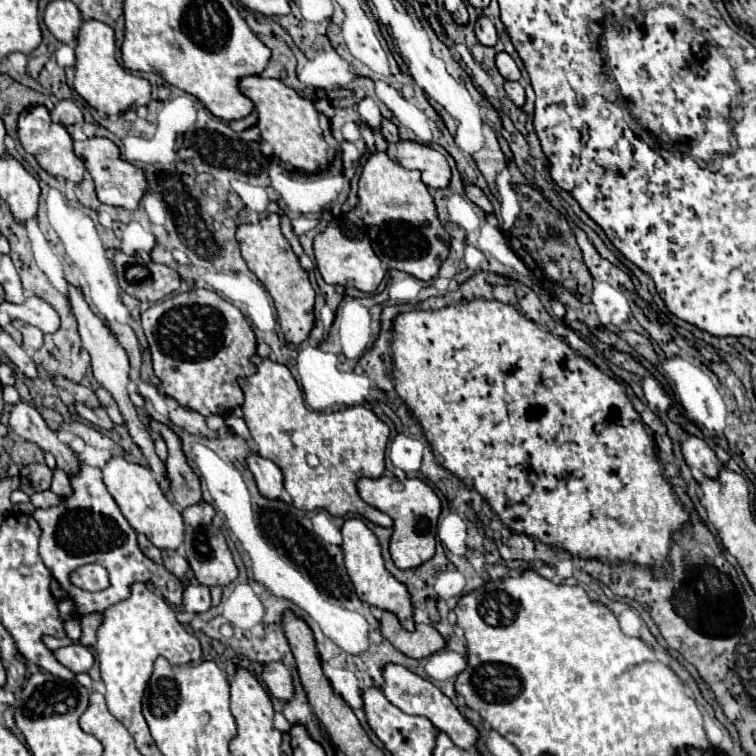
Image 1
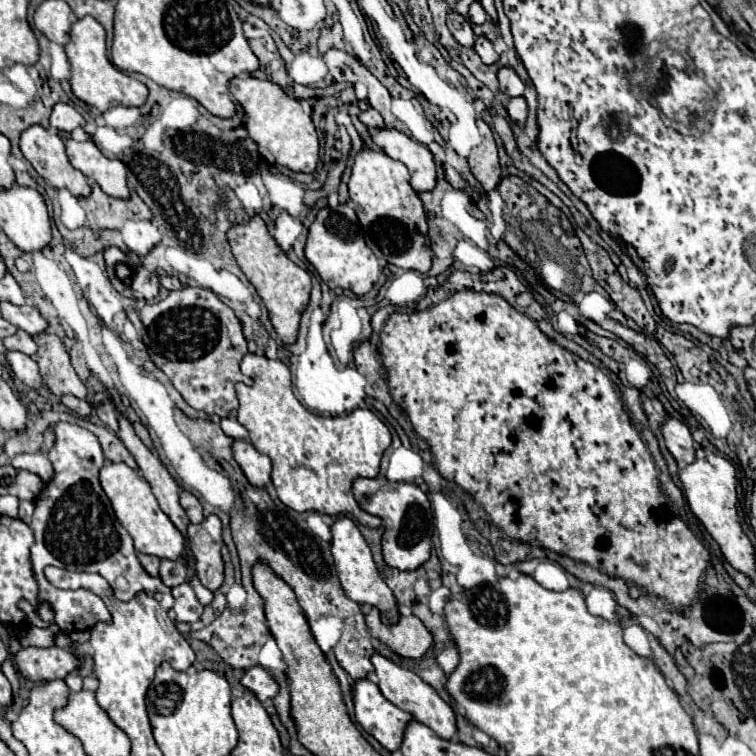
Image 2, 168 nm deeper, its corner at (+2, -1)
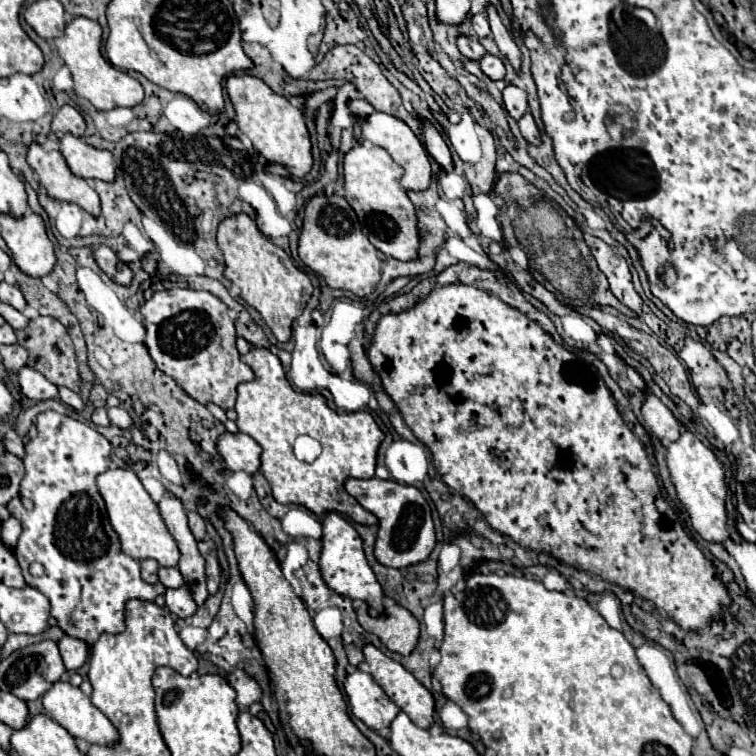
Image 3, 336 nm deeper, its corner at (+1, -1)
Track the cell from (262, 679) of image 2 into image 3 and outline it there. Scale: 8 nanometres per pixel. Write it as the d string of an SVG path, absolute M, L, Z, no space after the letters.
M233 670L227 680L229 680L231 688L237 692L237 698L235 698L237 706L251 706L253 702L259 702L259 698L261 698L261 688L259 688L259 684L257 684L251 676L247 676L243 670Z

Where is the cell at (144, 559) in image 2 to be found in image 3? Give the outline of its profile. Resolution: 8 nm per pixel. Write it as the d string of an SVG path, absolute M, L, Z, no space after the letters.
M141 560L141 578L149 584L157 584L159 582L157 568L159 568L159 564L155 560Z

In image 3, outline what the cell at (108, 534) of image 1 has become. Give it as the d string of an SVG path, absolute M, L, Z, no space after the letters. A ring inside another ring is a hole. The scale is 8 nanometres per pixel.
M41 412L35 418L37 436L25 442L25 476L21 480L19 496L7 504L11 516L15 516L23 532L19 536L15 556L23 570L23 578L29 586L41 590L51 602L51 616L57 618L57 624L65 634L79 638L93 646L101 634L121 634L125 630L125 602L127 600L149 600L153 602L159 594L165 592L163 584L145 584L139 574L139 562L121 552L117 534L113 532L105 502L95 486L97 474L105 472L111 464L111 444L95 428L73 420L57 412ZM33 562L43 564L43 576L31 576L29 566Z

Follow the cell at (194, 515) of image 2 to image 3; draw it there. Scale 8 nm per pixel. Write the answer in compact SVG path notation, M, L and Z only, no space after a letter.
M189 512L189 530L193 532L197 542L201 542L205 538L205 522L197 512Z

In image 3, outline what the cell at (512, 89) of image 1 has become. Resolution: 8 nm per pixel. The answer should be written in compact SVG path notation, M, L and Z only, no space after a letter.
M527 112L527 114L519 120L519 128L521 128L523 138L525 138L529 144L535 144L535 146L541 144L541 132L539 132L539 128L537 128L531 112Z

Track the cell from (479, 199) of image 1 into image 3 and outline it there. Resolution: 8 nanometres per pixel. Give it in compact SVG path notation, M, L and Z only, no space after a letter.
M421 120L421 140L425 144L425 150L437 160L437 164L443 170L453 170L451 152L447 148L443 136L439 134L439 130L429 120Z

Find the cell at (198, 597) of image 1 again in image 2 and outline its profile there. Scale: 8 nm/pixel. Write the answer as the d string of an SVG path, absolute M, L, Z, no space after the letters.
M188 582L172 588L172 596L174 596L174 614L176 614L176 620L178 622L198 622L202 612L204 612L204 606L198 602L192 586Z

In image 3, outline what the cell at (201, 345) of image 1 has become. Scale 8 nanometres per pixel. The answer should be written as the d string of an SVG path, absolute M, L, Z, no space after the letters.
M181 288L161 290L161 292L155 292L141 306L141 316L143 316L145 330L147 330L145 346L149 348L149 354L161 372L171 376L199 404L213 402L221 406L223 410L229 410L235 406L235 398L237 398L235 388L241 382L253 380L253 372L247 364L239 360L239 352L235 348L237 336L235 336L233 318L229 316L229 308L219 298L215 298L211 292L189 290L189 288L187 290L181 290Z

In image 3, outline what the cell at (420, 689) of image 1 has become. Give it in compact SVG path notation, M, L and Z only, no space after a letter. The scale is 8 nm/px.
M365 644L363 646L363 656L365 662L369 664L369 672L375 678L375 682L385 690L385 694L413 720L415 726L419 728L431 728L433 724L433 714L435 714L435 700L431 696L431 692L415 680L415 676L411 672L407 672L399 662L387 658L379 648L375 648L373 644Z

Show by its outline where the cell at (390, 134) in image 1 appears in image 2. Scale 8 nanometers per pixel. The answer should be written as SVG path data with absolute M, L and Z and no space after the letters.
M370 108L370 110L366 110L366 112L360 112L360 122L362 124L366 124L368 128L386 128L384 126L384 120L382 120L382 116L380 116L380 112L376 112L374 108Z

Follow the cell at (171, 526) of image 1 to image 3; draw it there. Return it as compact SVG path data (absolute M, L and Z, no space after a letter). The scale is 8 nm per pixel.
M109 468L107 472L97 476L97 488L105 500L109 522L119 536L121 550L127 556L131 556L135 560L153 558L159 562L159 566L177 566L179 548L177 548L173 536L169 534L169 530L165 528L157 504L151 500L151 496L143 488L141 480L131 470Z

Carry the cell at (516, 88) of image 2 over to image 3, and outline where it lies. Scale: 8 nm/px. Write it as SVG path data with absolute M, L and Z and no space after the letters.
M507 86L503 90L503 100L505 100L505 110L515 120L519 120L527 112L527 108L529 108L527 94L521 88L517 88L517 86Z

